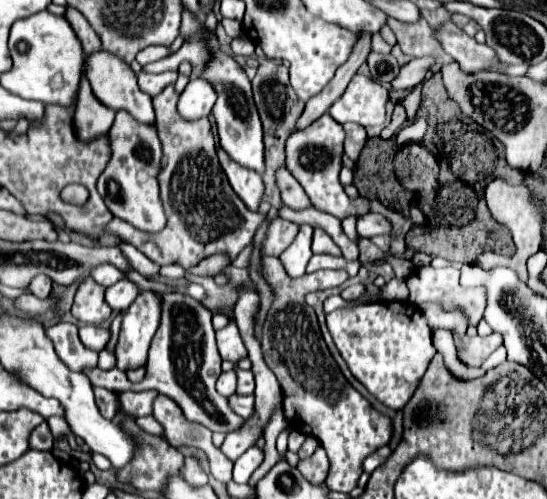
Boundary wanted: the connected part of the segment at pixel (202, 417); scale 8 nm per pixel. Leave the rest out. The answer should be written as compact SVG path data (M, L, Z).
M161 295L161 323L151 341L147 373L141 383L131 383L125 377L125 371L109 369L103 371L99 367L89 369L85 373L93 385L111 389L115 393L123 391L149 391L155 389L167 397L171 397L185 417L195 423L203 423L211 431L229 433L241 427L241 417L235 415L227 399L215 391L215 381L221 375L221 357L215 345L215 331L211 325L211 311L197 299L181 297L181 295Z

